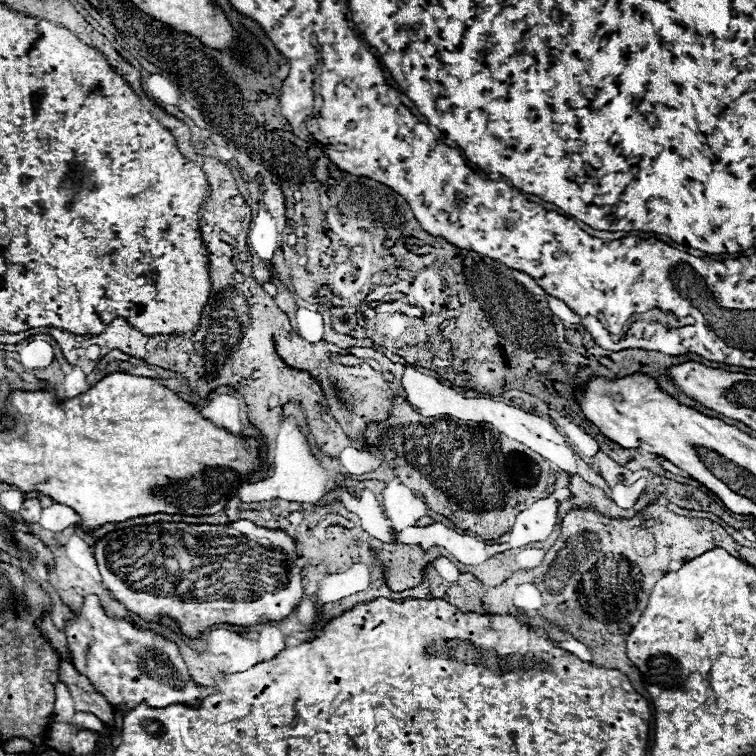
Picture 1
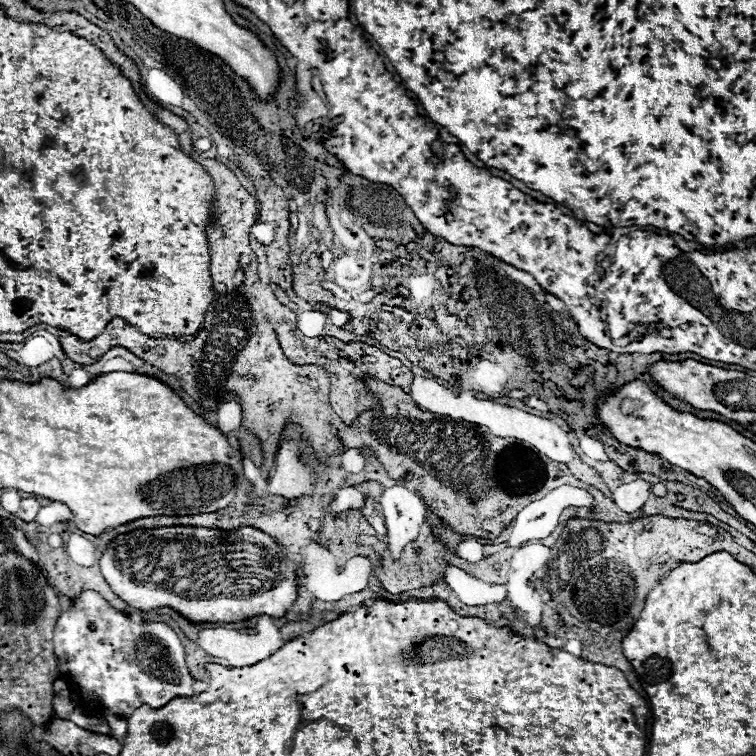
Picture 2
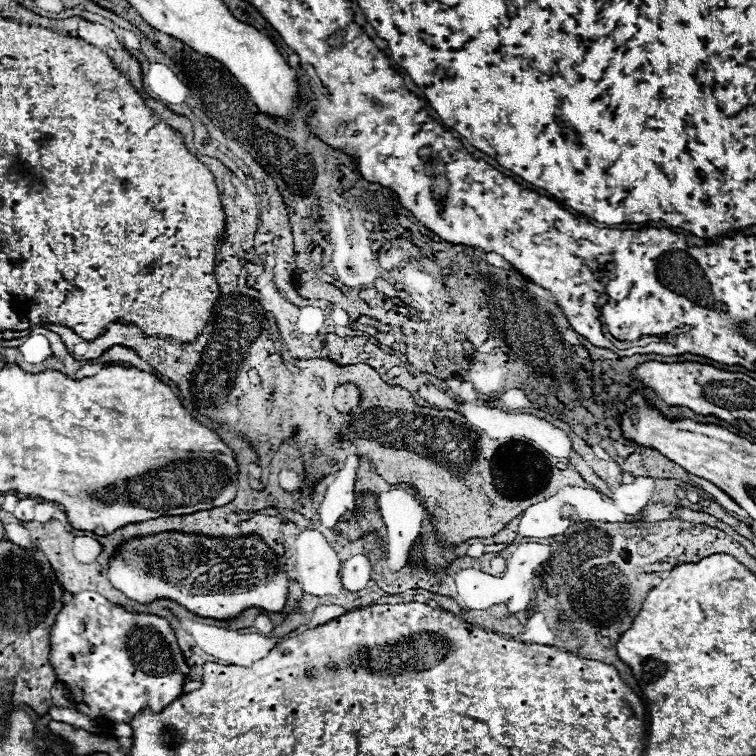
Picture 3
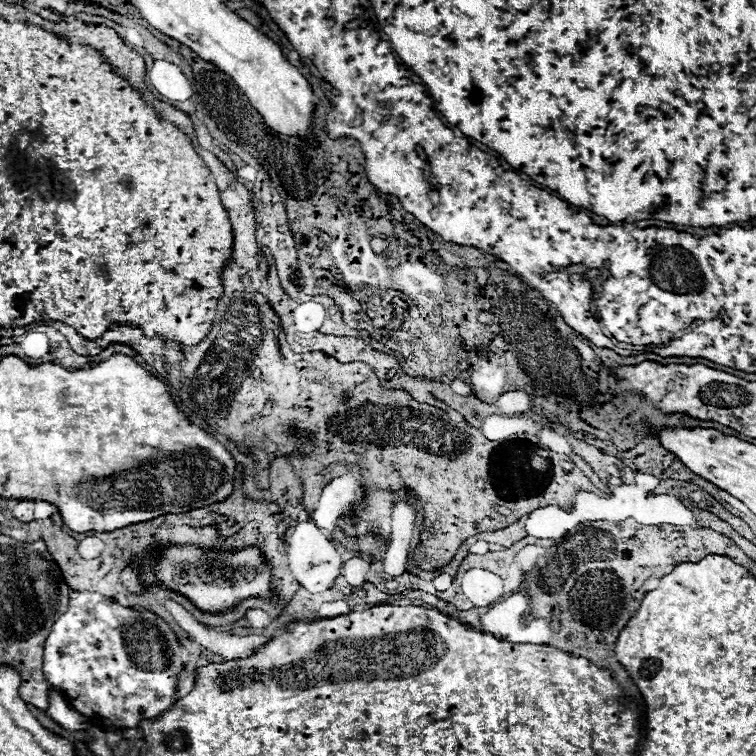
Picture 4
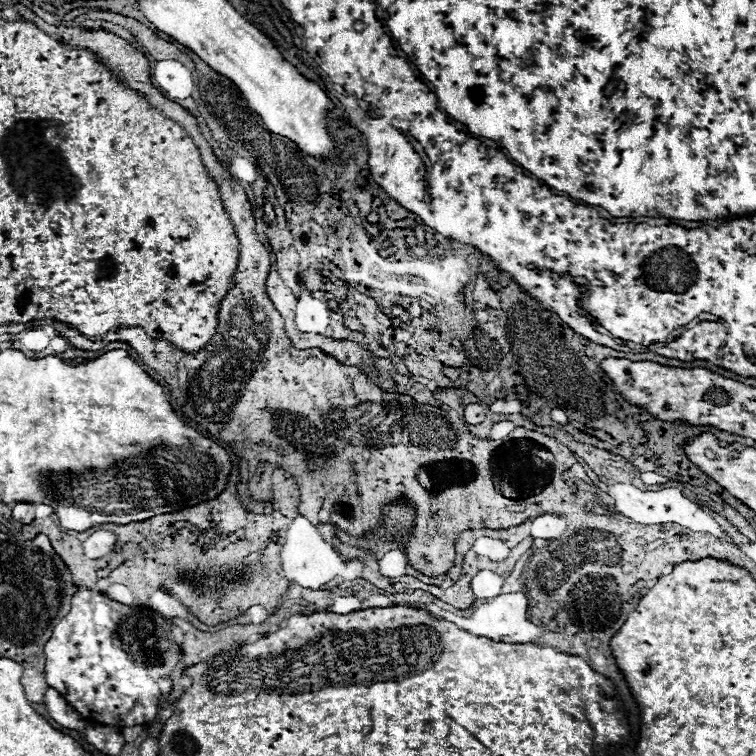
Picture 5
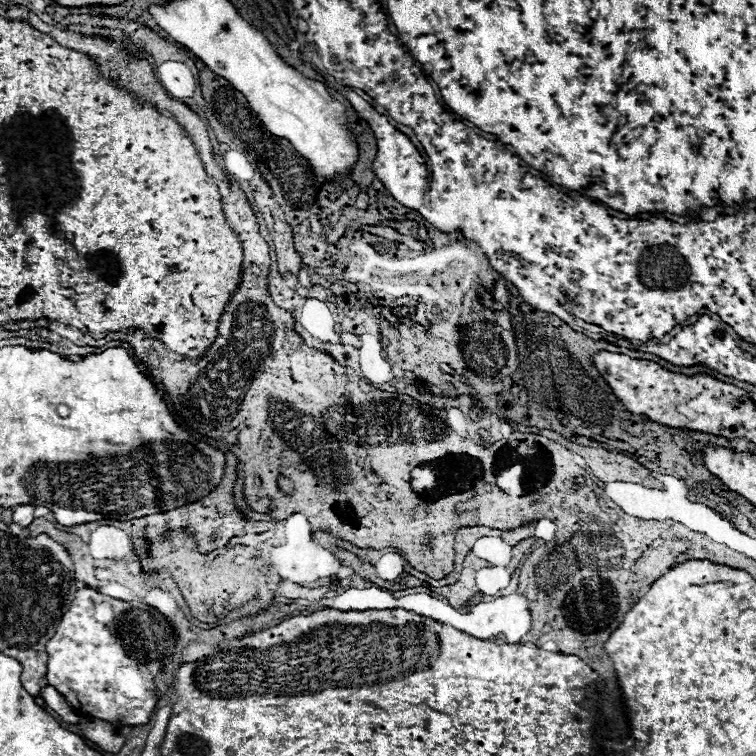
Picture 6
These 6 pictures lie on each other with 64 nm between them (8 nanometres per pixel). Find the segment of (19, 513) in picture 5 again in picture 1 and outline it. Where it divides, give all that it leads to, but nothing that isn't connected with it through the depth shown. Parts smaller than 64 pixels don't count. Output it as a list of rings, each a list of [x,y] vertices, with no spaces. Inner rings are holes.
[[[28,498],[28,500],[24,500],[24,504],[22,504],[22,508],[20,508],[20,516],[22,516],[22,520],[26,520],[26,522],[38,522],[40,512],[42,512],[42,504],[40,504],[38,498]]]

